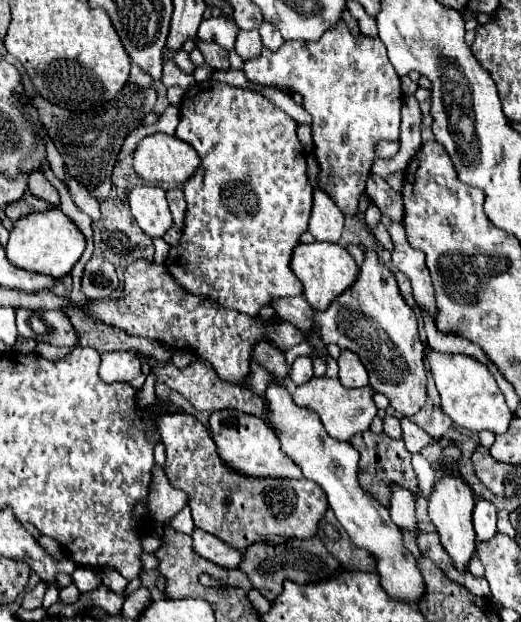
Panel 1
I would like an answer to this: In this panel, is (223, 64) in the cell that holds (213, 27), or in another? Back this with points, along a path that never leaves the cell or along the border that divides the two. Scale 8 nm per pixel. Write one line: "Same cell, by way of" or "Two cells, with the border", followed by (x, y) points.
Two cells, with the border (197, 39), (201, 41), (219, 44), (222, 48), (225, 48), (229, 51)

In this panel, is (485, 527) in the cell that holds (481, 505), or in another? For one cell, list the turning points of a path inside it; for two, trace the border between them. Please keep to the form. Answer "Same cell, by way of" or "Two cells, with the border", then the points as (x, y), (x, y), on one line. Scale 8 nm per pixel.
Same cell, by way of (481, 516)

